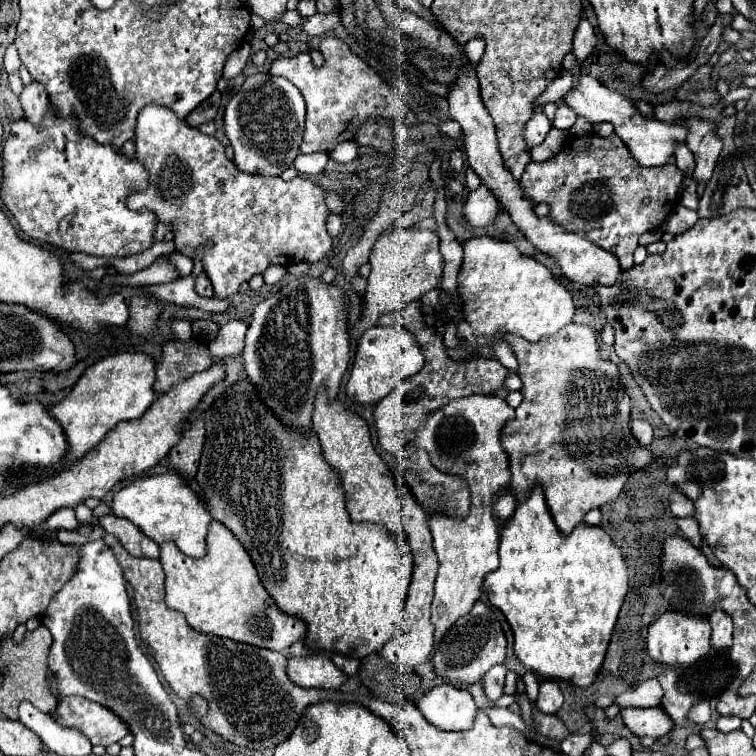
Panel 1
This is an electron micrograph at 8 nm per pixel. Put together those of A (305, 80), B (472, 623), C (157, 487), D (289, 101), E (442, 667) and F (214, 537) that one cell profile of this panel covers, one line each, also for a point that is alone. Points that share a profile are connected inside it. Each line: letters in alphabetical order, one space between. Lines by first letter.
A
B E
C
D
F

